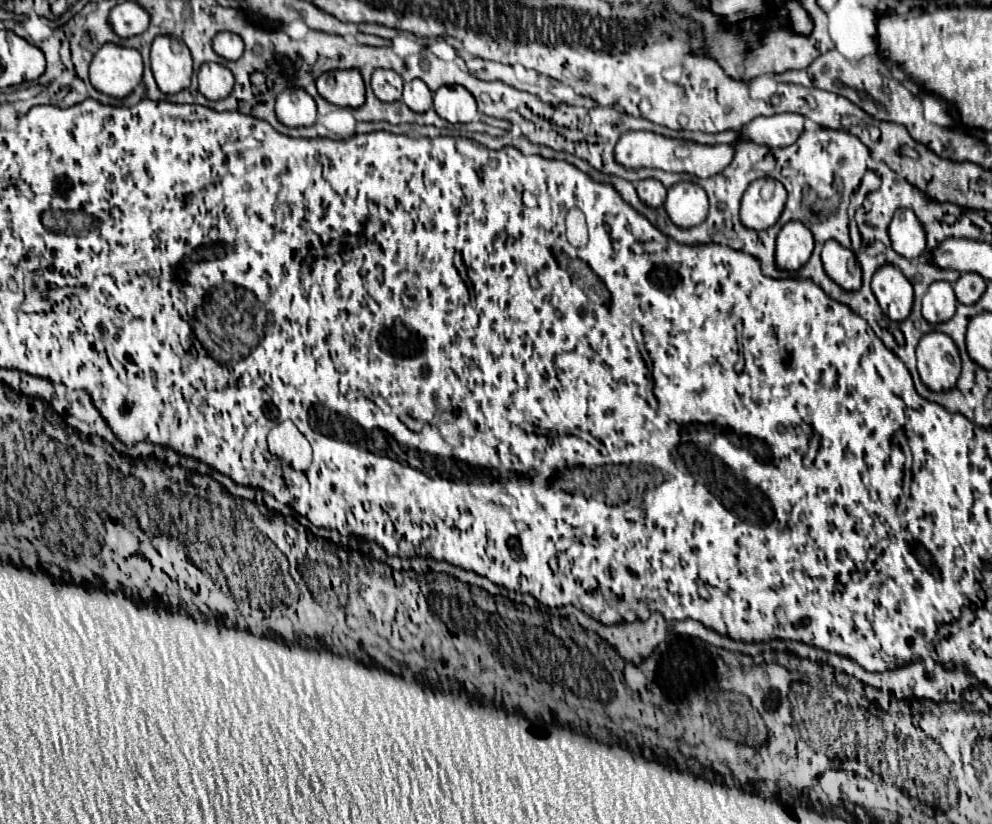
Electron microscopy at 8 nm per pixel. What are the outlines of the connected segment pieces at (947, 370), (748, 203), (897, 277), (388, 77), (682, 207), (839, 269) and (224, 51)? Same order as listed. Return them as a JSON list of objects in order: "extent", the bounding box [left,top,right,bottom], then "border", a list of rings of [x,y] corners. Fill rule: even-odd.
[{"extent":[916,332,960,392],"border":[[[928,332],[916,346],[918,372],[922,382],[934,390],[942,392],[956,384],[960,376],[960,354],[954,340],[944,332]]]},{"extent":[740,178,788,230],"border":[[[760,178],[752,182],[742,196],[742,208],[740,208],[742,224],[752,230],[766,230],[774,226],[784,210],[786,198],[788,198],[786,188],[782,186],[782,182],[774,178]],[[766,182],[774,184],[770,194],[764,194]]]},{"extent":[872,264,914,320],"border":[[[884,264],[872,278],[872,292],[884,314],[892,320],[908,318],[914,300],[914,288],[900,268]]]},{"extent":[372,68,402,102],"border":[[[376,68],[372,74],[372,90],[382,102],[396,102],[402,92],[402,78],[392,70]]]},{"extent":[664,182,708,228],"border":[[[678,182],[668,188],[664,208],[670,220],[680,228],[692,228],[708,216],[708,196],[704,188],[694,182]]]},{"extent":[822,240,862,290],"border":[[[828,240],[822,250],[826,274],[844,290],[858,290],[862,286],[862,268],[856,254],[836,240]]]},{"extent":[212,32,244,60],"border":[[[220,32],[214,38],[212,46],[214,46],[214,52],[226,60],[238,60],[244,52],[244,42],[240,40],[238,34],[232,34],[232,32]]]}]

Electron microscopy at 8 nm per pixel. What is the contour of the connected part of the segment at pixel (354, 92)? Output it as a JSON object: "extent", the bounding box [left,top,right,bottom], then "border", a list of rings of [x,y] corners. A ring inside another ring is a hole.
{"extent":[316,70,364,108],"border":[[[332,70],[316,80],[322,98],[336,106],[358,108],[364,104],[364,80],[358,70]]]}

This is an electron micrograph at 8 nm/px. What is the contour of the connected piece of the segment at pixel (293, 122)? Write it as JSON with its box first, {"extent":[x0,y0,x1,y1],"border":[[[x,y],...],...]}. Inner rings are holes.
{"extent":[276,88,318,128],"border":[[[288,88],[276,98],[276,116],[290,128],[312,126],[318,118],[318,108],[308,92],[302,88]]]}

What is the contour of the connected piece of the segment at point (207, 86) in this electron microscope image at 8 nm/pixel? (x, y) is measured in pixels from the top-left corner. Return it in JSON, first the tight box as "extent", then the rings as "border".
{"extent":[198,62,234,100],"border":[[[206,62],[198,70],[198,86],[208,100],[222,100],[232,92],[234,76],[226,66]]]}

